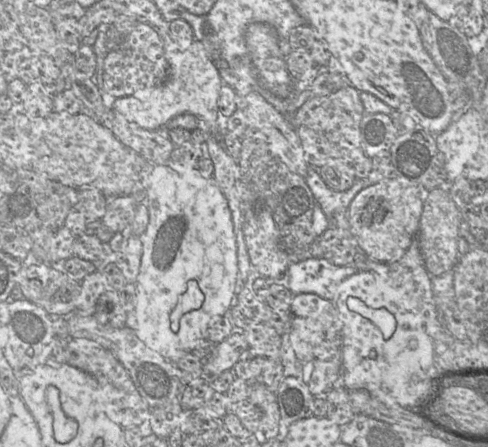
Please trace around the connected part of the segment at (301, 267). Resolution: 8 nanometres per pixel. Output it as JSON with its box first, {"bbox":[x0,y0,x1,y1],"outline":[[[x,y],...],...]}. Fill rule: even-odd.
{"bbox":[288,258,356,301],"outline":[[[308,258],[291,263],[288,268],[288,289],[293,295],[313,293],[331,301],[337,286],[356,273],[354,265],[337,266],[327,258]]]}

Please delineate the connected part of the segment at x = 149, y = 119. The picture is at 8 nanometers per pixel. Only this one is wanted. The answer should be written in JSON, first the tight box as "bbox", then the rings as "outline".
{"bbox":[112,35,224,140],"outline":[[[163,35],[162,40],[165,57],[169,64],[167,79],[155,88],[116,98],[112,101],[112,110],[128,122],[147,130],[164,128],[177,115],[193,114],[201,121],[202,131],[206,131],[208,135],[216,135],[221,140],[218,133],[218,99],[224,83],[205,45],[198,40],[194,40],[190,45],[180,45],[170,35]]]}

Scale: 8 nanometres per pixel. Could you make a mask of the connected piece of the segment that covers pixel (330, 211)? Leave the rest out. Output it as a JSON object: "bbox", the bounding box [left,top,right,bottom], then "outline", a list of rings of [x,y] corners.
{"bbox":[304,166,368,220],"outline":[[[310,166],[304,179],[316,203],[321,206],[326,217],[330,220],[335,212],[347,211],[354,197],[368,183],[368,179],[356,178],[354,184],[348,190],[335,191],[326,185],[318,169]]]}

